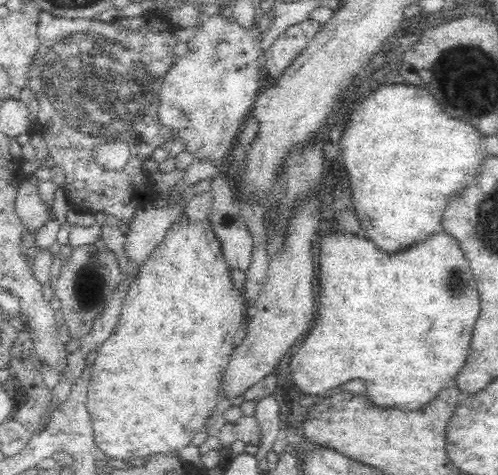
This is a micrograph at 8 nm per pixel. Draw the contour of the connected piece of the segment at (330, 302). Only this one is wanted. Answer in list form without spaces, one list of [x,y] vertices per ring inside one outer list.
[[[343,231],[324,235],[320,246],[318,246],[318,318],[314,320],[314,326],[304,335],[301,341],[297,342],[293,347],[289,368],[292,373],[294,384],[304,394],[320,395],[325,391],[336,391],[334,386],[342,384],[342,382],[350,382],[350,380],[362,380],[366,386],[365,395],[370,402],[376,406],[394,409],[394,410],[420,410],[432,402],[444,388],[448,388],[448,380],[454,378],[468,360],[470,344],[472,342],[472,332],[476,326],[476,320],[480,318],[480,298],[476,292],[476,284],[474,278],[470,274],[470,266],[468,260],[462,254],[463,249],[461,243],[450,236],[450,234],[436,234],[432,238],[416,243],[400,254],[380,254],[380,250],[376,250],[376,246],[372,246],[372,241],[368,238],[356,238],[352,233]]]

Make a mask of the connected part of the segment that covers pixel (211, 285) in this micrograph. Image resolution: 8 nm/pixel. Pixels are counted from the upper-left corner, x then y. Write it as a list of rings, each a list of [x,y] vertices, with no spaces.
[[[184,208],[179,215],[168,225],[165,230],[162,242],[154,248],[152,255],[141,267],[136,278],[128,282],[126,294],[121,298],[120,314],[116,318],[116,326],[105,338],[102,346],[96,352],[94,363],[90,366],[90,378],[88,380],[88,392],[86,406],[89,412],[91,427],[93,428],[93,441],[101,454],[112,458],[135,459],[144,458],[149,454],[156,454],[160,451],[175,451],[187,446],[194,438],[194,435],[205,428],[206,420],[209,420],[211,411],[218,402],[218,390],[220,390],[220,376],[228,364],[231,352],[235,347],[235,332],[242,322],[242,304],[240,290],[234,285],[231,278],[231,267],[225,260],[223,244],[219,240],[214,223],[208,217],[203,219],[192,219]]]

